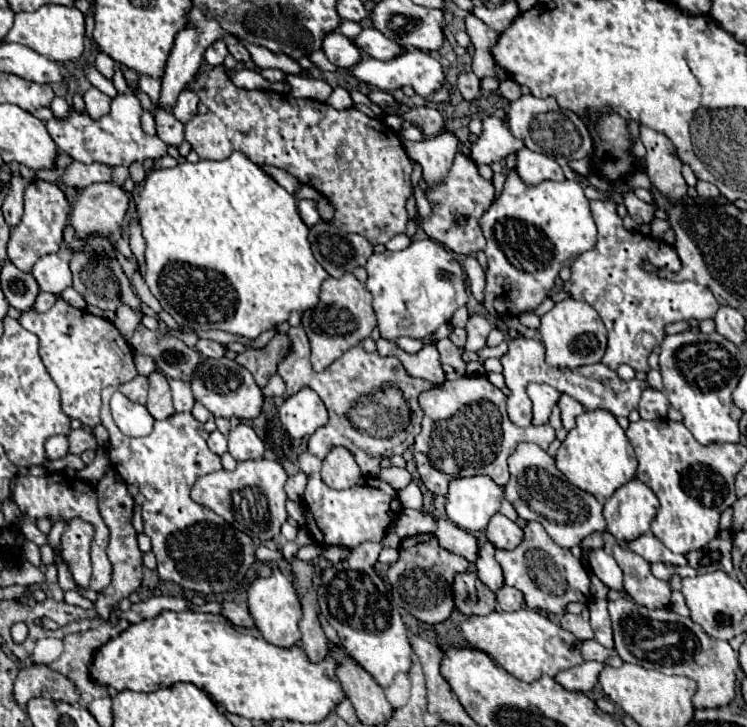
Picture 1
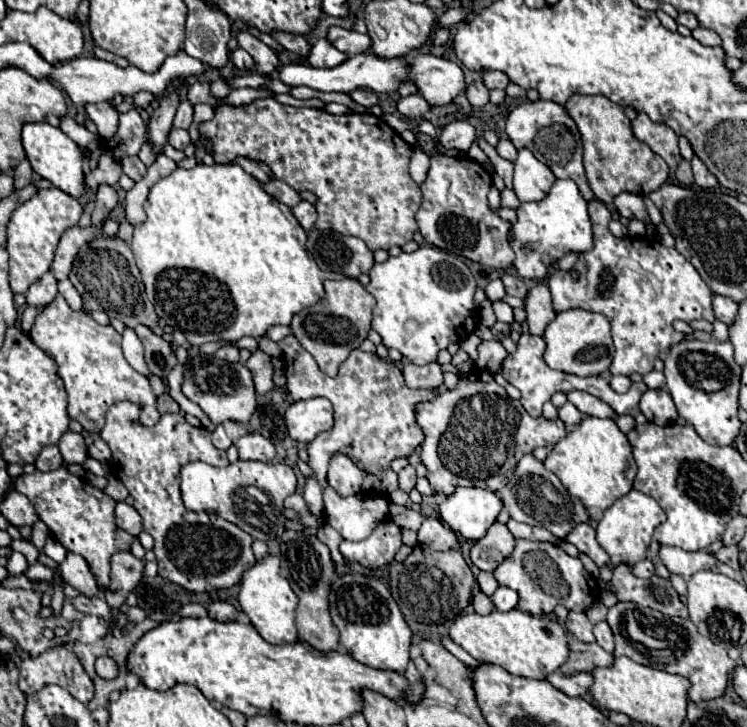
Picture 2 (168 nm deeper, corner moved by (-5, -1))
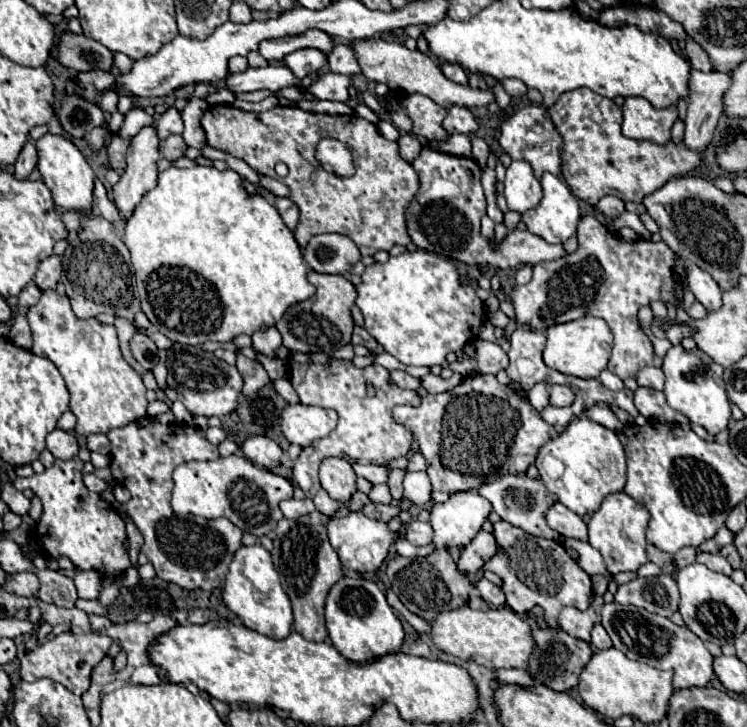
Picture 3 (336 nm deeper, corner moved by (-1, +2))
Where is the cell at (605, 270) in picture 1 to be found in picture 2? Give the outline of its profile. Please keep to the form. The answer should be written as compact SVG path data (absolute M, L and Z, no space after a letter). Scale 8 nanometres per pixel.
M589 202L589 218L595 246L579 254L573 266L575 278L567 270L553 270L547 278L553 308L555 312L581 308L609 318L615 342L615 356L609 368L611 374L647 374L653 370L659 352L683 340L683 334L673 330L675 320L715 320L711 308L713 292L693 264L675 248L665 248L655 238L615 238L607 228L611 214L603 202Z

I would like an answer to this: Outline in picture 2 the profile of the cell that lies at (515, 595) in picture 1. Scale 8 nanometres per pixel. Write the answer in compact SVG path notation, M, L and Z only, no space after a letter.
M499 586L499 588L493 592L491 600L493 600L493 604L495 604L497 610L507 612L507 610L513 610L513 608L517 606L517 600L519 600L519 598L517 598L517 592L515 592L515 590L505 588L505 586Z

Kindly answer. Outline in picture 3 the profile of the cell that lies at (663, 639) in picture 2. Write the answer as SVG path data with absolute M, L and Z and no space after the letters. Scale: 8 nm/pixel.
M605 603L601 609L601 625L609 633L613 647L623 651L627 657L635 661L643 661L655 669L673 669L673 687L689 689L689 687L705 687L713 679L713 655L707 651L703 641L691 633L687 627L675 625L671 619L649 613L645 609L633 605Z

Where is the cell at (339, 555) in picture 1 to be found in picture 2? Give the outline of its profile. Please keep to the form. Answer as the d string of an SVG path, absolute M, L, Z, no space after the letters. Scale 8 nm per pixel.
M383 520L375 526L369 538L351 542L341 540L339 550L347 560L355 560L367 568L385 568L399 552L401 532L393 520Z

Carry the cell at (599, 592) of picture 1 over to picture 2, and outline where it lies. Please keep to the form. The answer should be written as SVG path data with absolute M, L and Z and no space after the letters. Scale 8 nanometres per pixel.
M631 490L625 496L617 498L615 504L605 510L605 514L597 526L597 542L609 554L609 564L605 568L601 568L601 578L605 580L606 584L610 584L613 570L619 564L635 566L639 560L643 560L647 556L651 534L653 534L655 526L659 526L663 520L665 520L663 508L651 496L637 492L637 490Z

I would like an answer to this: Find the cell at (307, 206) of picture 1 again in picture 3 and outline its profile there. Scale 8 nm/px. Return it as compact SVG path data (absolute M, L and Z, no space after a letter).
M277 197L275 199L275 207L277 207L279 215L283 217L285 225L289 229L295 229L295 225L299 223L299 207L289 197Z

